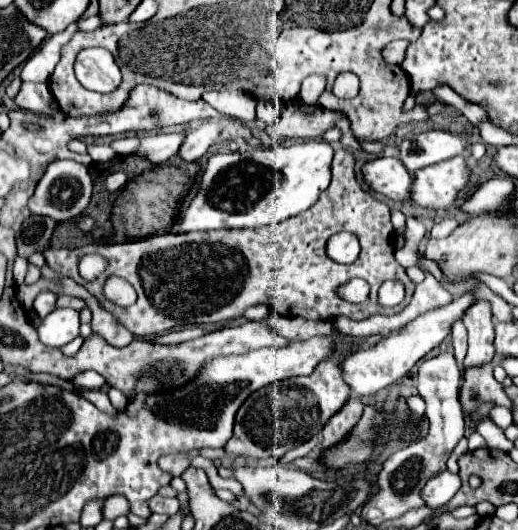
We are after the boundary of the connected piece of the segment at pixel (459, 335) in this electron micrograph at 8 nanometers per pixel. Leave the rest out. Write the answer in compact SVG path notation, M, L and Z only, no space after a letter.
M456 323L456 327L452 327L452 343L454 343L454 355L456 355L456 361L460 365L461 380L460 386L463 383L464 374L464 355L466 355L466 329L464 329L464 323Z

